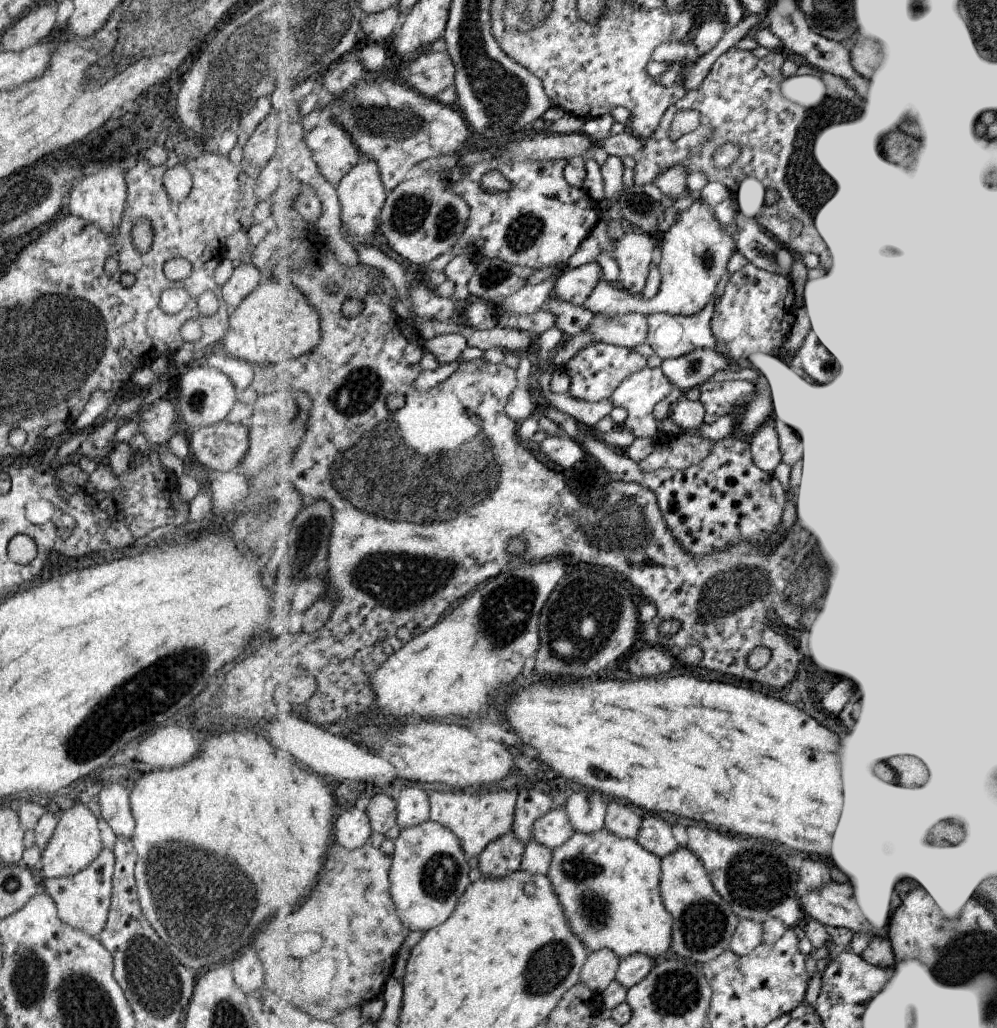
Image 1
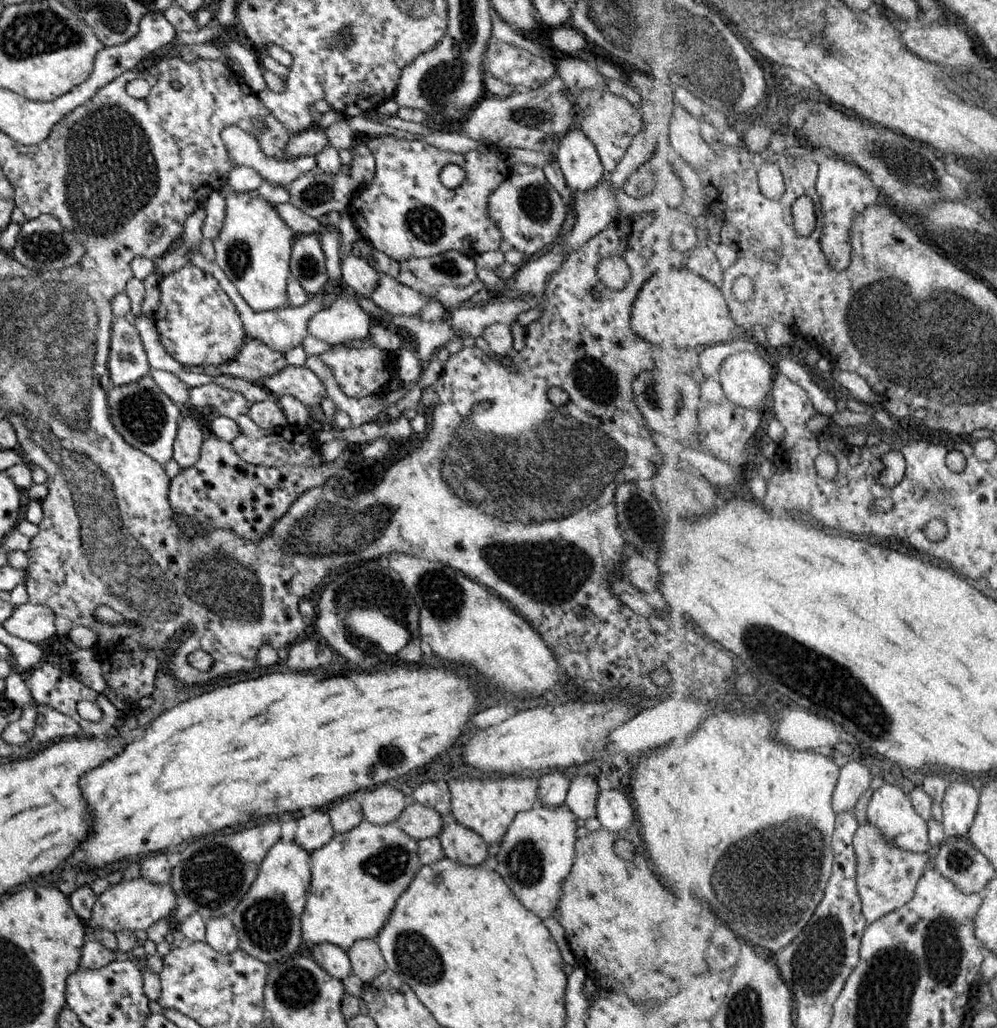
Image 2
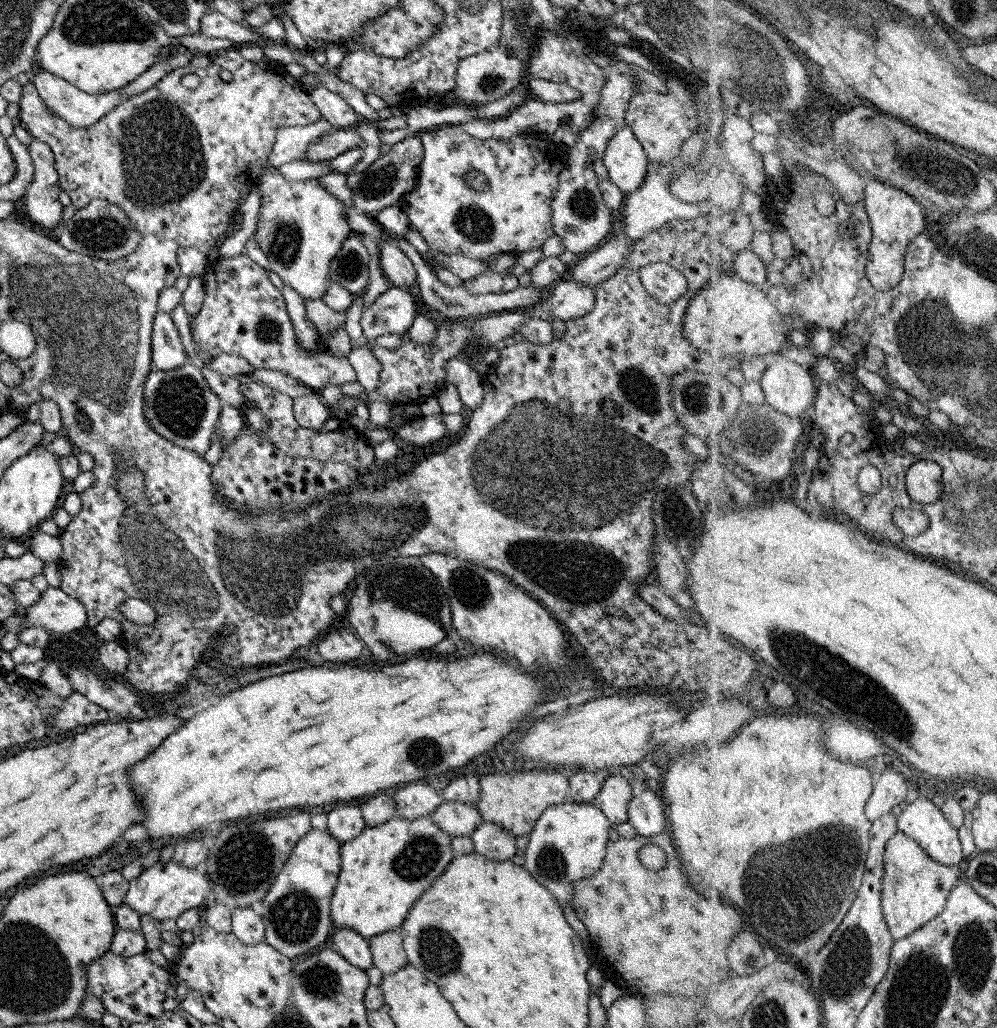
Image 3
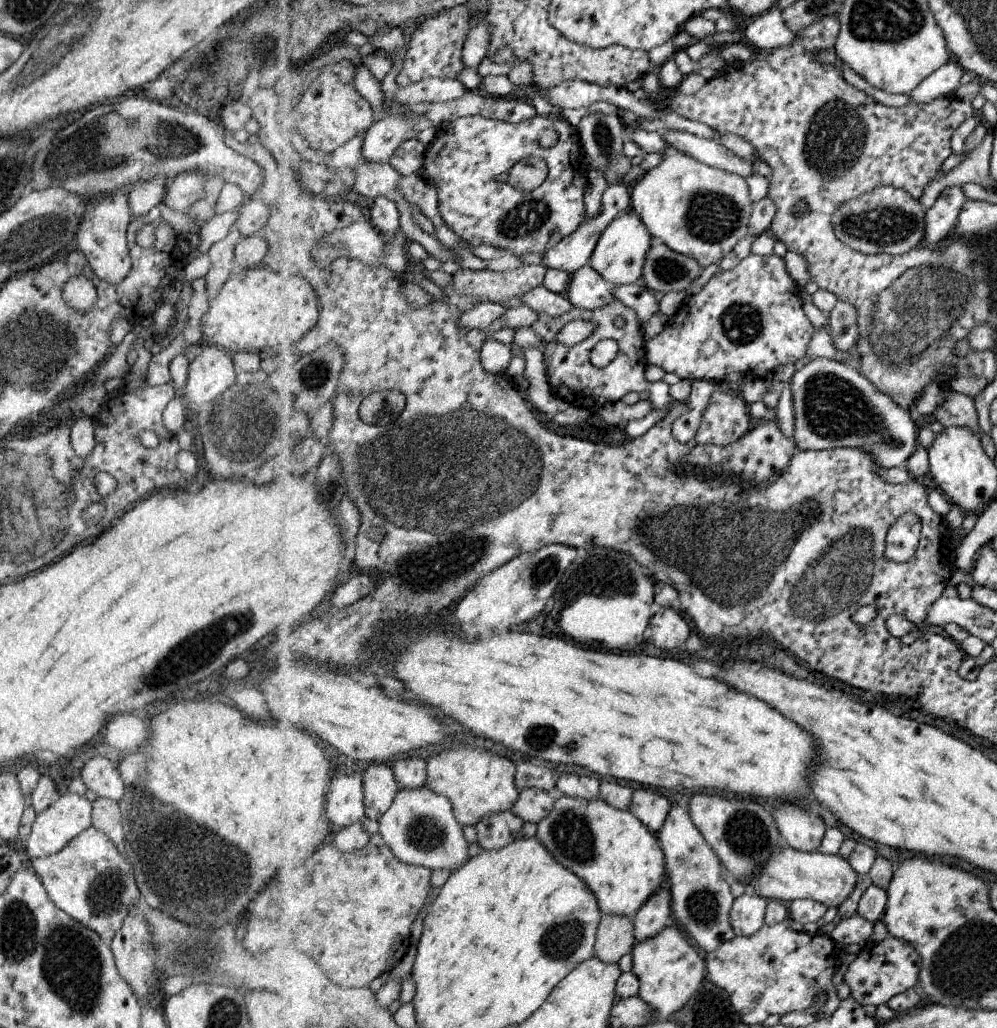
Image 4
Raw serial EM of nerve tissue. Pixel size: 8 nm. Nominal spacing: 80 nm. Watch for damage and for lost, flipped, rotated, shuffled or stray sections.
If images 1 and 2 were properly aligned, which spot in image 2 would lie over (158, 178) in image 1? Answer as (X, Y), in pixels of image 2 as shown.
(787, 164)

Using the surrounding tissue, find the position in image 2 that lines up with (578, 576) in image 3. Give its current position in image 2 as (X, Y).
(540, 570)

